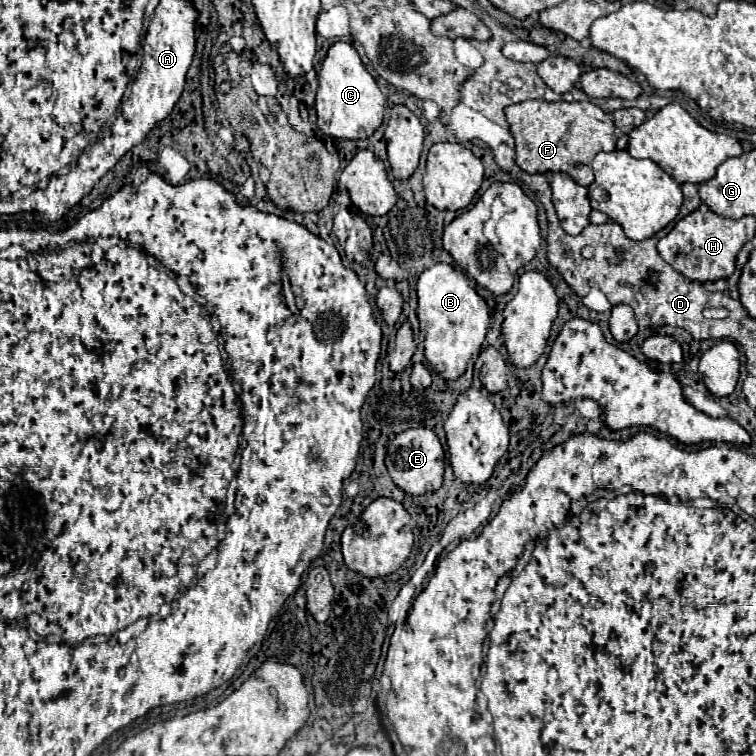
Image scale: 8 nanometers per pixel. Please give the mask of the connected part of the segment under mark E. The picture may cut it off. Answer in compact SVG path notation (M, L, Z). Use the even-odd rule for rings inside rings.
M411 428L397 434L395 440L387 448L385 464L393 482L407 494L413 494L413 496L427 494L427 492L439 490L443 484L445 452L437 434L431 428Z

